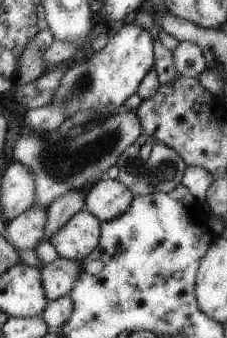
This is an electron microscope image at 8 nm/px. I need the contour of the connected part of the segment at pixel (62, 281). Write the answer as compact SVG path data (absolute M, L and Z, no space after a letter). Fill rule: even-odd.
M56 258L39 269L44 299L47 302L67 295L72 285L79 279L80 265L69 259Z

